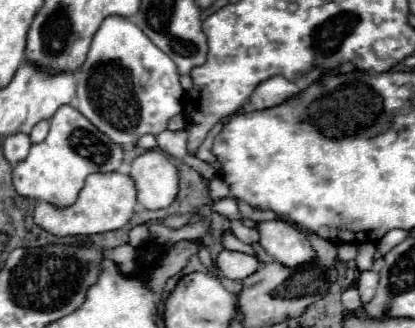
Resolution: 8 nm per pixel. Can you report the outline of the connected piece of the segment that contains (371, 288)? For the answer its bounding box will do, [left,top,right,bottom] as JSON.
[358,270,378,304]

